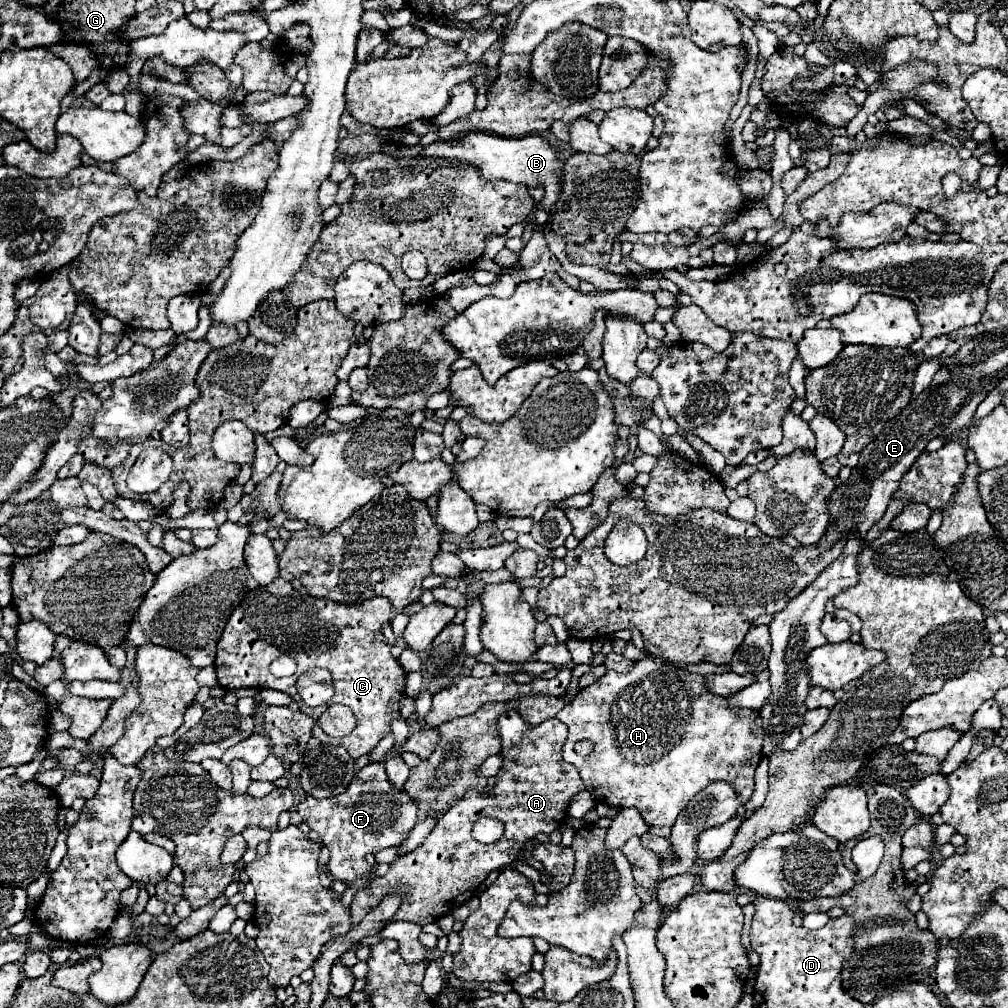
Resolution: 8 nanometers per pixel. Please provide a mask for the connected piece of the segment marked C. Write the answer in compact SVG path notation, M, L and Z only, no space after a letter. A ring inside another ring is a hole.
M277 578L273 584L249 592L231 614L217 642L217 680L227 690L271 688L287 692L303 710L305 704L297 694L295 680L311 666L331 670L335 696L329 704L349 706L357 718L357 726L345 738L331 738L315 724L313 736L323 744L341 744L353 758L359 758L361 754L369 754L389 732L389 722L401 716L399 700L405 692L405 672L397 658L391 656L391 646L381 632L383 624L393 616L393 606L385 598L343 606L303 596L291 582ZM281 654L289 654L297 662L297 672L289 678L273 678L269 672L269 664Z

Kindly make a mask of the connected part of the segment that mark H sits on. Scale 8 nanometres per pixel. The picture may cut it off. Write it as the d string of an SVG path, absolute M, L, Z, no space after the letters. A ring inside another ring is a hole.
M645 658L625 674L607 670L591 686L581 688L557 718L569 730L563 744L563 758L579 770L589 792L605 804L619 808L637 806L649 826L673 826L687 802L713 780L729 780L737 786L741 802L747 802L753 794L753 772L761 762L765 734L761 716L757 710L749 708L731 710L725 698L705 692L705 682L699 674L655 664L651 658ZM579 740L593 742L593 752L589 756L575 754L573 746Z

